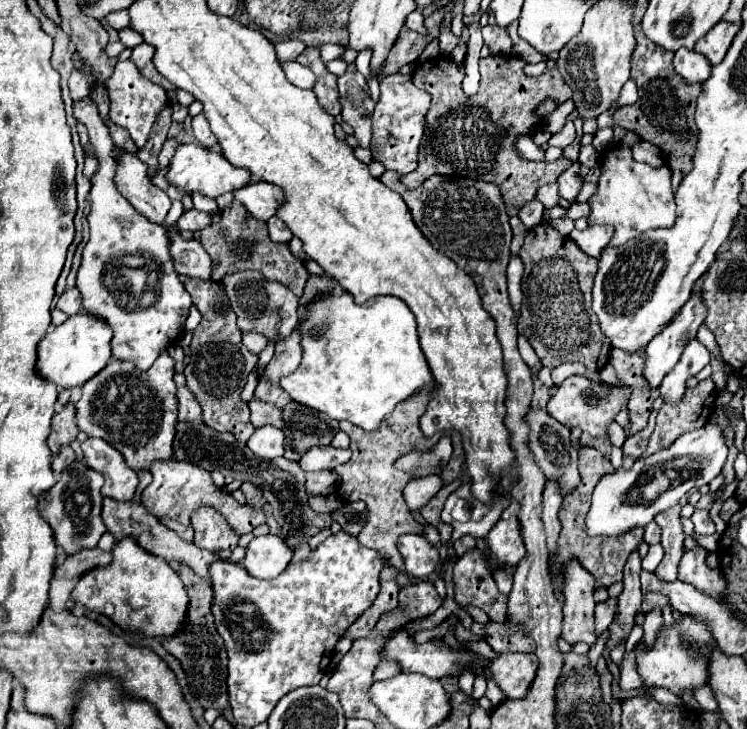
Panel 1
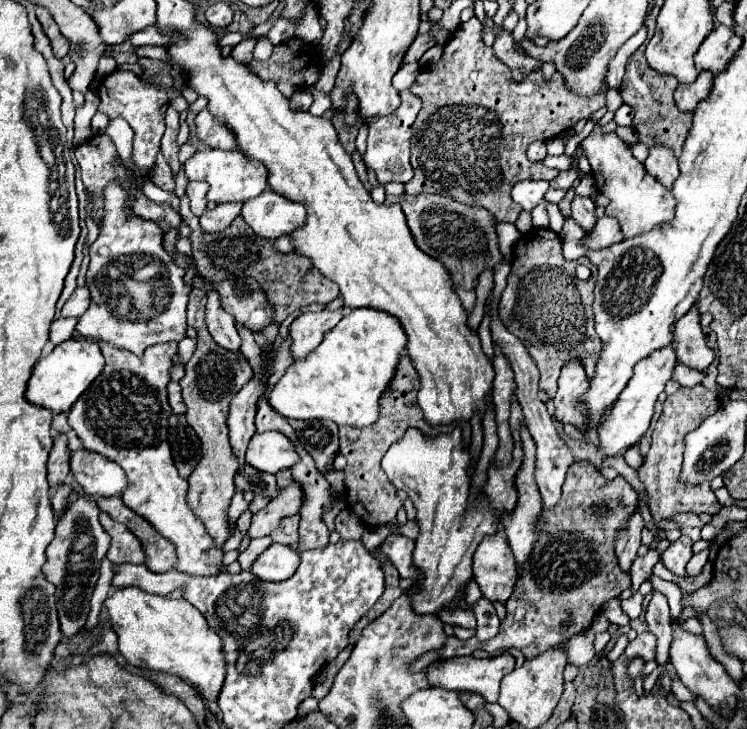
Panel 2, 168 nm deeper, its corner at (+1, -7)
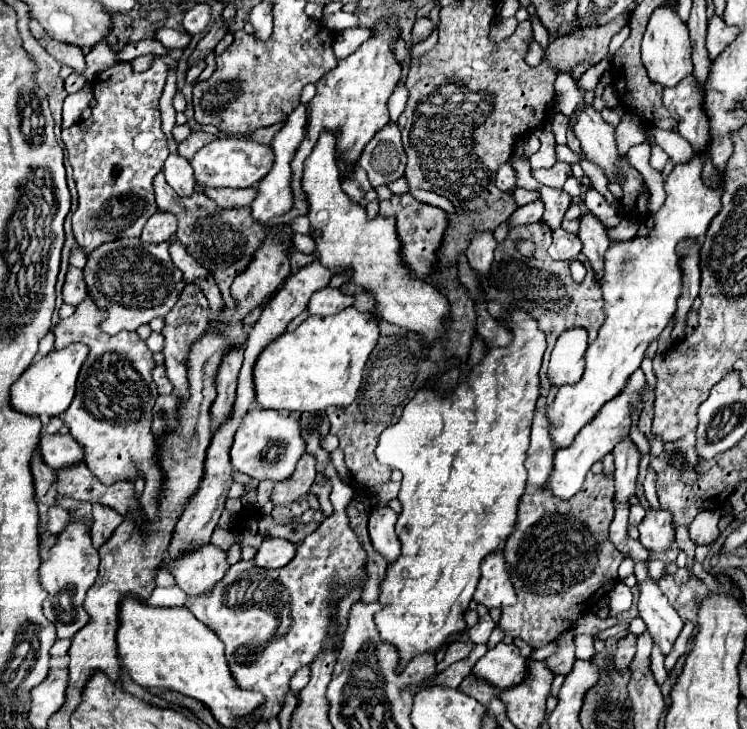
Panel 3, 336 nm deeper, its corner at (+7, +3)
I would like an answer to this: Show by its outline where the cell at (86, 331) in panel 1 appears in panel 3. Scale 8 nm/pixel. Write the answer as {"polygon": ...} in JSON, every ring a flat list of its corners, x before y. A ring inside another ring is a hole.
{"polygon":[[73,344,73,346,67,346,65,350,53,350,39,362,31,364,21,374,19,382,13,384,11,388,11,408,27,416,43,416,43,414,61,416,69,408,75,396,75,382,77,382,79,368,85,360,85,354,87,354,87,348,83,344]]}

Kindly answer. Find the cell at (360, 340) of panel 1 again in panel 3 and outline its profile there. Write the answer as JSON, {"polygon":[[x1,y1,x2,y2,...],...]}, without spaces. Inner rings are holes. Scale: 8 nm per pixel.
{"polygon":[[353,306,333,316,309,316,293,332,285,330,277,340,269,342,257,356,253,368,255,402,261,408,273,410,297,410,297,412,319,412,329,406,349,406,357,398,363,366,373,352,377,342,377,322,369,312,357,312]]}

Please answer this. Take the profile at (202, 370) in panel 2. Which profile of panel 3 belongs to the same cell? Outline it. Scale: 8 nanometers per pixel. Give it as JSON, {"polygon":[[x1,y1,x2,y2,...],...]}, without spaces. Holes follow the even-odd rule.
{"polygon":[[187,284,185,290,181,292,181,298,177,300,177,304,173,306,173,310,165,316,165,328,161,330,163,338,165,338,165,368,167,368,167,378,173,382,175,392,179,394,179,398,185,398,185,350,189,350,189,346,201,338,201,334,205,332,205,316,211,316,211,308,209,302,205,300,205,294,201,294,197,284]]}

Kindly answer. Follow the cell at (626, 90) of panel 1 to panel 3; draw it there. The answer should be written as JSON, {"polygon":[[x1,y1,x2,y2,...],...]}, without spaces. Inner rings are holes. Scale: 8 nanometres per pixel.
{"polygon":[[651,128,645,132,647,132,647,140,649,140,649,134,655,136,655,142,669,154,673,164,687,164,693,158,693,148,677,132,661,130,661,128]]}

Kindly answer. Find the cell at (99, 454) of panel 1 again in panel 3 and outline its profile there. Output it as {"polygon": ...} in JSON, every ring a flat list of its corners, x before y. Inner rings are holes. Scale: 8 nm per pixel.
{"polygon":[[41,434,39,450,43,462,53,468,61,470,65,466,73,466,75,462,83,460,81,446,71,438,71,434]]}

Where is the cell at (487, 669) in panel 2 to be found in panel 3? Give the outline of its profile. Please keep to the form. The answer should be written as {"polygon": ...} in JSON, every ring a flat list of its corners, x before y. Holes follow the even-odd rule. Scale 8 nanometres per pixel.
{"polygon":[[499,642,473,668,473,674,489,680,499,690,513,688,527,678,527,658,515,644]]}

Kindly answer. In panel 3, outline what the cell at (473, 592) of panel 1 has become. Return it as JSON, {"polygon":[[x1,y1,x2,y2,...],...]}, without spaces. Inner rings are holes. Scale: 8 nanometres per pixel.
{"polygon":[[479,606,477,612,479,612,479,616,481,616,481,622,469,630,469,638,471,638,473,644,487,644,487,638,489,638,489,634,491,634,491,630,495,628,495,622,491,620,489,612,487,612,483,606]]}

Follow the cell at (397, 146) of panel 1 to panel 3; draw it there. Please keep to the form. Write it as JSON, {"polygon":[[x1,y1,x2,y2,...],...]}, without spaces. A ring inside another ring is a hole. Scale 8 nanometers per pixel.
{"polygon":[[397,124,385,126,385,130,379,130,375,138,365,146,359,166,367,172,367,178,373,188,387,186,403,176,405,172,407,156,401,146,401,134]]}

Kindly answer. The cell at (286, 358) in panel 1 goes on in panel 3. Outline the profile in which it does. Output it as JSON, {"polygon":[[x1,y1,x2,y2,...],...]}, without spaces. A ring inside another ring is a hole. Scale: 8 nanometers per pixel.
{"polygon":[[325,286,325,288,317,290,317,292,311,296,309,312,311,312,311,314,317,314,317,316,329,316,329,314,341,312,343,308,347,308,347,306,351,306,351,304,353,304,353,296,343,294,339,288]]}

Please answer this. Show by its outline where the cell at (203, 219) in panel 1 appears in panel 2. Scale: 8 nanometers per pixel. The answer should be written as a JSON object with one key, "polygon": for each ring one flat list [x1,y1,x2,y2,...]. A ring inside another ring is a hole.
{"polygon":[[233,202,231,204,219,204,201,216,201,228,207,234,221,232,235,220,235,216,239,216,239,212,241,212,241,204,237,204,237,202,235,204]]}

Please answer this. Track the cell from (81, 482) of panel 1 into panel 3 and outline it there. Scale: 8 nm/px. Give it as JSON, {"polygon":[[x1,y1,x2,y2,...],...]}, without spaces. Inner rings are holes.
{"polygon":[[77,520,69,524,67,530,57,536,57,544,49,550,49,558,41,562,41,568,39,568,41,584,49,592,47,600,43,602,43,612,47,620,55,624,59,640,73,638,89,622,89,614,83,608,83,600,85,600,87,590,97,580,99,554,91,544,85,524,89,524,89,520]]}

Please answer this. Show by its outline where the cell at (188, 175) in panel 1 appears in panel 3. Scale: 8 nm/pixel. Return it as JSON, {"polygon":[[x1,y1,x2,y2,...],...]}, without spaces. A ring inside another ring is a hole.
{"polygon":[[231,136,231,138,217,138,203,146,191,160,195,170,195,180,201,186,211,188,249,188,259,184,273,166,273,150,271,146,259,144,249,136]]}

